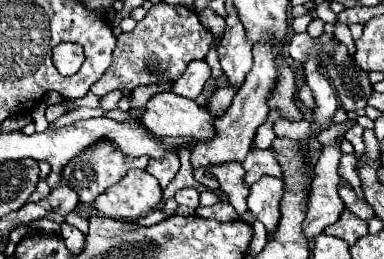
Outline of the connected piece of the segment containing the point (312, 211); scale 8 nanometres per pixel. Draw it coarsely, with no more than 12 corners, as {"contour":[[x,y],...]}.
{"contour":[[343,137],[325,145],[305,219],[307,239],[345,209],[337,193]]}

